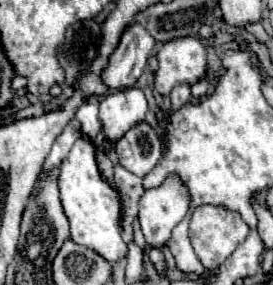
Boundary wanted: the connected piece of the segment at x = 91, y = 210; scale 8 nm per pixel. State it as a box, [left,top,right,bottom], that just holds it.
[58,136,126,262]

